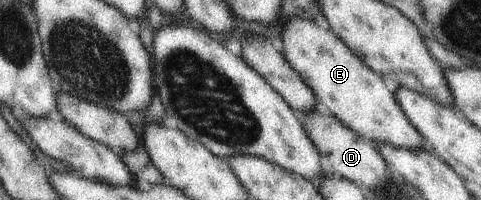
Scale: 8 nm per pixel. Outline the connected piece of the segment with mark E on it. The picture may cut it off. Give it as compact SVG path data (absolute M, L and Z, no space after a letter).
M296 17L282 31L282 43L284 57L316 95L322 110L337 118L346 128L371 143L394 148L425 148L433 152L405 115L390 84L368 68L331 30L321 28L315 21Z

